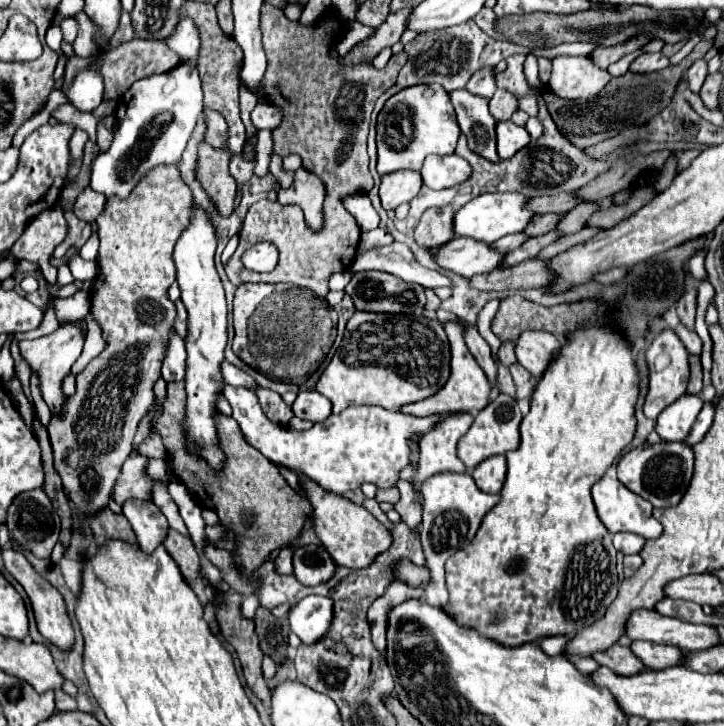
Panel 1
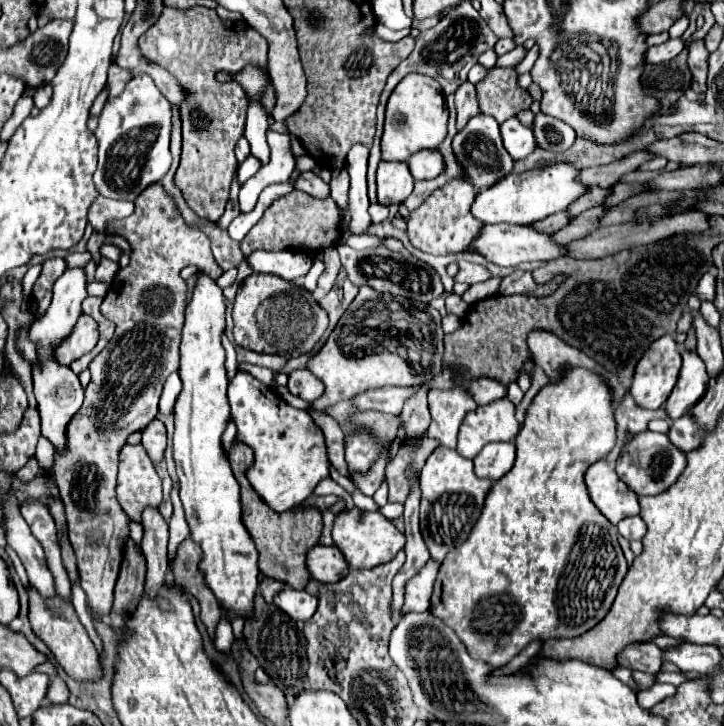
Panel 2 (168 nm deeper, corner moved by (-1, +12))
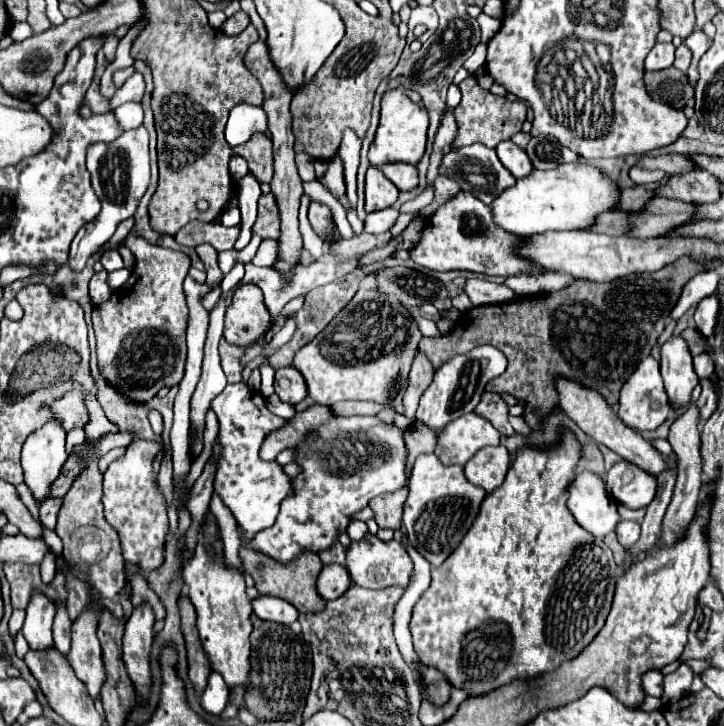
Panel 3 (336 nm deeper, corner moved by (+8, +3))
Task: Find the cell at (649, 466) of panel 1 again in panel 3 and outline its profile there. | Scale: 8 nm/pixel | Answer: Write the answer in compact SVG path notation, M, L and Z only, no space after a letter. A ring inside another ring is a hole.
M625 459L607 471L605 485L607 493L629 509L647 507L657 493L657 477Z

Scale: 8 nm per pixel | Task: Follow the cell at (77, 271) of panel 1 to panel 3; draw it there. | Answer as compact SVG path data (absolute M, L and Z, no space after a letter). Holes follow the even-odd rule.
M105 251L99 261L101 261L101 265L103 265L107 271L115 271L115 269L121 269L121 267L123 267L123 259L121 259L119 251Z

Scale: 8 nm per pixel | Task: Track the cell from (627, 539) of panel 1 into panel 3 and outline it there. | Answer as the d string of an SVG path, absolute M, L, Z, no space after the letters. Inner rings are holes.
M621 521L617 525L617 537L623 547L631 547L633 543L637 543L639 535L641 535L641 527L635 521Z

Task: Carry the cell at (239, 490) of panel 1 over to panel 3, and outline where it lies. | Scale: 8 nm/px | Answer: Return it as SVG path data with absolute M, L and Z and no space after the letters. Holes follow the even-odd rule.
M241 537L241 549L239 549L239 559L243 565L243 571L249 573L255 581L255 587L261 595L273 595L273 597L281 597L285 601L289 601L291 605L295 605L301 613L307 611L315 611L321 609L321 605L325 605L325 601L319 597L319 593L315 591L315 579L323 567L319 555L315 551L303 551L297 559L289 561L289 563L279 563L273 561L269 555L263 555L259 551L253 551L249 547L251 539Z

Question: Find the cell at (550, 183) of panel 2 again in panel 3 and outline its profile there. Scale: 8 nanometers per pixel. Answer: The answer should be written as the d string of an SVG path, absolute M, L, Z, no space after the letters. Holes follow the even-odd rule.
M567 163L551 171L531 171L527 177L505 189L491 207L497 227L513 235L533 235L545 231L585 229L603 211L613 209L617 203L617 185L603 177L601 169L587 163Z

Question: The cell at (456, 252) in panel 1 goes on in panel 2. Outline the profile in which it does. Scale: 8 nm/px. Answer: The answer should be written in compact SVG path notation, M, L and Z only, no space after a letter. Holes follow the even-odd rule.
M486 224L480 236L472 244L474 252L482 254L490 262L498 266L516 266L520 262L536 262L536 260L554 260L568 254L566 244L560 244L552 238L552 234L540 232L534 226L518 226L518 224Z

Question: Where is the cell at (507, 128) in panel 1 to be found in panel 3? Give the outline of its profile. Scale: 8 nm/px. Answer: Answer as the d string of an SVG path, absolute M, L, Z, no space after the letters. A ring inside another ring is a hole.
M501 141L497 145L497 155L501 159L501 163L511 171L513 177L525 177L533 171L533 165L531 165L531 159L527 157L525 149L517 147L513 141Z

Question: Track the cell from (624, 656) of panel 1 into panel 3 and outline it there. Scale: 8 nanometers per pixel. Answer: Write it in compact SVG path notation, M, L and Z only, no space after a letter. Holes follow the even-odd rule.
M651 669L649 673L643 673L641 675L641 685L643 685L647 695L661 697L661 693L663 693L663 675L661 675L661 671Z

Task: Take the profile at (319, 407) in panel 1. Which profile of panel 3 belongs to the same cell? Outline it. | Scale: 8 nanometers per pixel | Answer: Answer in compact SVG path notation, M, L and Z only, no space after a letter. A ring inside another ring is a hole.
M283 367L275 375L275 393L281 401L295 405L307 397L307 383L295 367Z

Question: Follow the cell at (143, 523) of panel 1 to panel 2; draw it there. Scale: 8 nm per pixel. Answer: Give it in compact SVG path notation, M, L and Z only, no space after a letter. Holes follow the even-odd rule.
M146 508L142 516L144 526L144 538L142 538L142 554L146 558L148 574L144 582L144 592L154 598L158 594L158 588L164 584L164 574L168 570L168 524L160 516L158 510Z

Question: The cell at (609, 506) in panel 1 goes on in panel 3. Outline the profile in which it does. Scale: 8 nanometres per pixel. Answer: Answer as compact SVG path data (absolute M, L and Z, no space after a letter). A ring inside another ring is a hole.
M581 471L571 485L567 507L577 523L595 537L605 537L619 523L617 501L605 491L605 483L591 471Z

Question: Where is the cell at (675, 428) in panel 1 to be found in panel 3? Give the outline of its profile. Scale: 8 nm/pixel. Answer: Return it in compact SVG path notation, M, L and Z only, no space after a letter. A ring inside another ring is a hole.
M671 337L661 345L661 375L671 409L689 405L693 387L699 383L699 377L693 369L687 343L681 337Z

